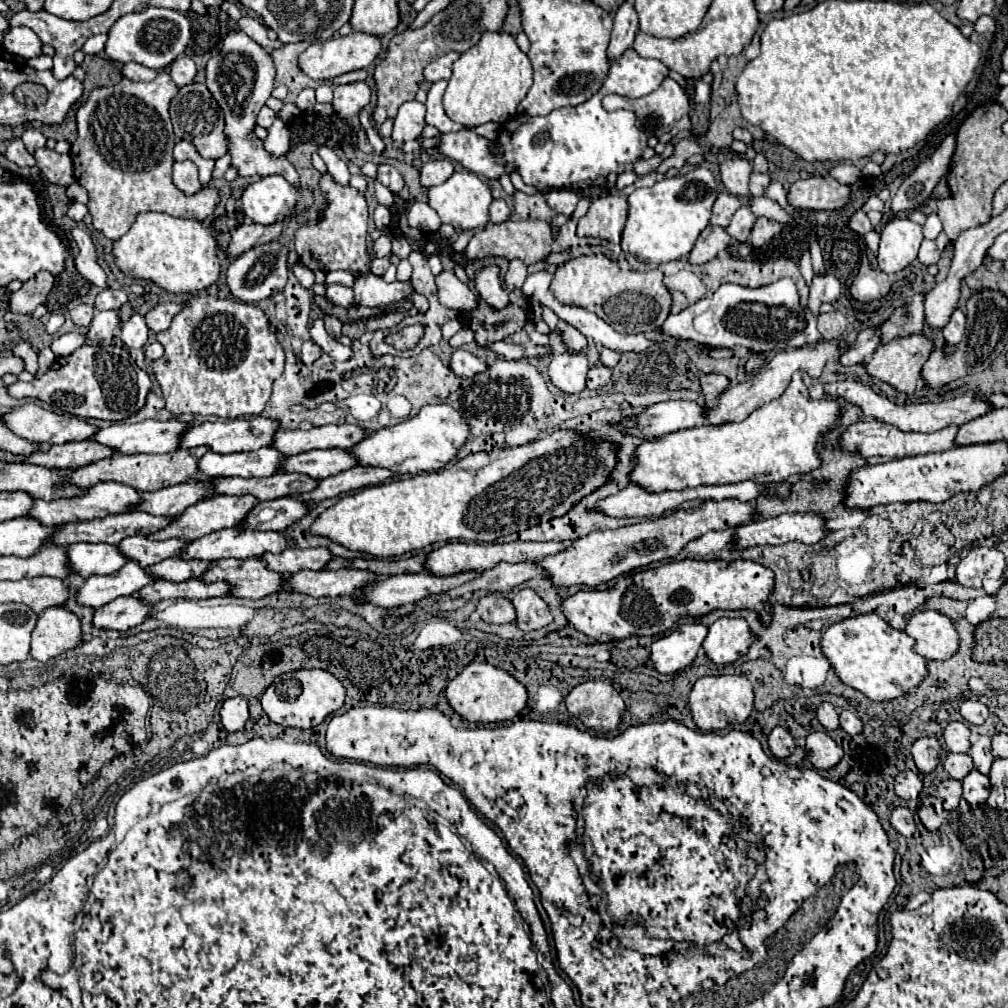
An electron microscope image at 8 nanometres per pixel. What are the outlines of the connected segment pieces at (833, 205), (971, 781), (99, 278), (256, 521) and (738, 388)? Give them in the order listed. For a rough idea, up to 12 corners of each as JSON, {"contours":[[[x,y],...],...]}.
{"contours":[[[829,177],[799,179],[787,193],[793,209],[841,209],[849,185]],[[971,771],[962,780],[969,805],[981,805],[989,797],[989,777]],[[81,227],[69,231],[79,247],[77,271],[97,287],[107,275],[97,263],[91,235]],[[293,497],[259,501],[237,527],[283,531],[305,513]],[[839,345],[775,355],[721,395],[709,425],[743,421],[777,399],[795,371],[819,377]]]}

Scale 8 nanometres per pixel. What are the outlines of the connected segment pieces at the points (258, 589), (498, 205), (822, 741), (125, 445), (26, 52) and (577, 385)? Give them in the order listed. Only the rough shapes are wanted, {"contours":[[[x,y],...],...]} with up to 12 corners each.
{"contours":[[[217,559],[203,583],[233,583],[229,595],[261,599],[285,589],[259,559]],[[495,199],[489,207],[493,223],[509,219],[509,207],[503,199]],[[811,733],[805,751],[817,769],[831,769],[843,749],[827,733]],[[181,421],[113,423],[91,441],[123,455],[179,449]],[[11,27],[3,49],[17,57],[41,55],[29,27]],[[585,353],[553,355],[551,383],[567,395],[585,389]]]}

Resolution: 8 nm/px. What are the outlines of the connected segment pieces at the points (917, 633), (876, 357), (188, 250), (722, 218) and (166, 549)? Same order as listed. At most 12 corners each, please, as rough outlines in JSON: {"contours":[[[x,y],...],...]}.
{"contours":[[[917,611],[905,633],[915,651],[947,661],[959,633],[939,611]],[[925,335],[877,347],[865,365],[897,391],[911,395],[933,351]],[[137,215],[113,241],[125,277],[167,293],[221,273],[201,221]],[[719,193],[711,223],[727,227],[741,207],[739,197]],[[125,537],[117,547],[141,567],[177,557],[181,539],[151,541]]]}

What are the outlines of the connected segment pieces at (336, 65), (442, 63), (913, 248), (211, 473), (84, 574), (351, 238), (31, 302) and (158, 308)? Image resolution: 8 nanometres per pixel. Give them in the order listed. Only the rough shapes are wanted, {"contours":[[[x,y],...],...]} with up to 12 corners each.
{"contours":[[[367,33],[309,45],[299,67],[315,81],[369,67],[381,51]],[[455,51],[437,57],[425,67],[429,83],[449,79]],[[893,219],[881,231],[879,269],[899,273],[917,259],[921,225]],[[271,447],[241,455],[207,451],[205,477],[269,477],[283,455]],[[107,543],[67,547],[71,575],[115,573],[127,559]],[[321,177],[321,221],[297,231],[311,271],[369,273],[367,201]],[[39,271],[11,293],[11,313],[33,313],[53,289],[53,275]],[[157,303],[147,315],[147,327],[165,331],[183,309],[181,303]]]}

